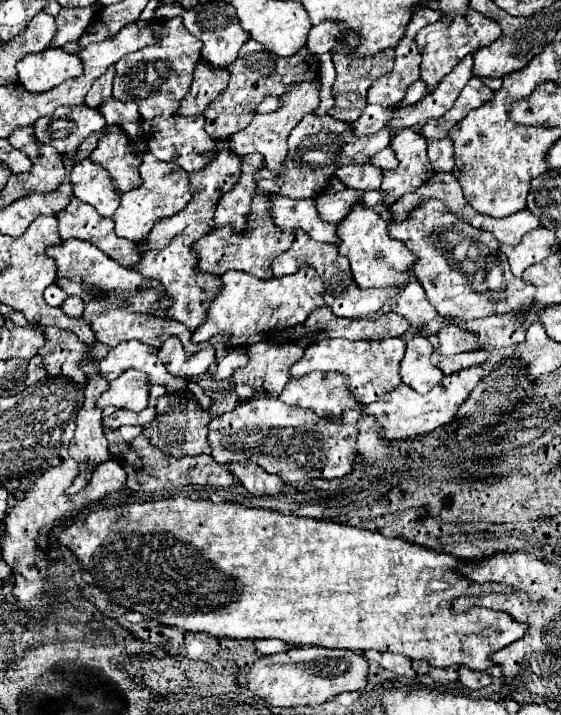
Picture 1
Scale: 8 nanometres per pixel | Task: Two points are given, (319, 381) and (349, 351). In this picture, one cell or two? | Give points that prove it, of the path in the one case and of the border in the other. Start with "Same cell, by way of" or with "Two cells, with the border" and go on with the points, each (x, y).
Two cells, with the border (290, 379), (301, 379), (314, 371), (344, 374), (344, 377), (348, 378), (348, 393), (355, 397), (356, 401), (362, 405)

